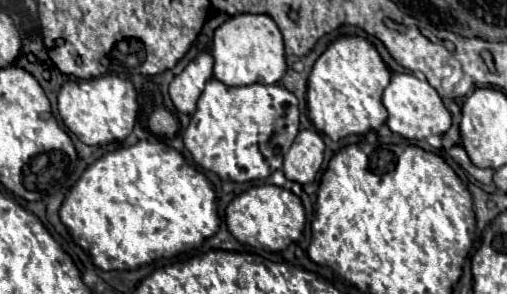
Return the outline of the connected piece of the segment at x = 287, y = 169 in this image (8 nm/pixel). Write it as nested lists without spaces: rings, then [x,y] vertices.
[[[302,130],[292,142],[284,158],[284,174],[288,180],[308,184],[320,172],[324,160],[324,140],[316,130]]]

